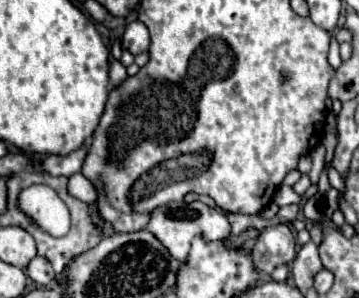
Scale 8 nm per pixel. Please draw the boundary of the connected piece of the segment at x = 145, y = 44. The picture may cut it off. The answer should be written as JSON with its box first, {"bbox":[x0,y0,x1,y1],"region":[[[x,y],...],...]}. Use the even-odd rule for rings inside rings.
{"bbox":[122,21,150,55],"region":[[[140,21],[128,23],[126,31],[124,31],[124,37],[122,37],[122,47],[126,51],[130,51],[132,55],[148,51],[148,47],[150,47],[150,35],[148,35],[146,25],[140,23]]]}

